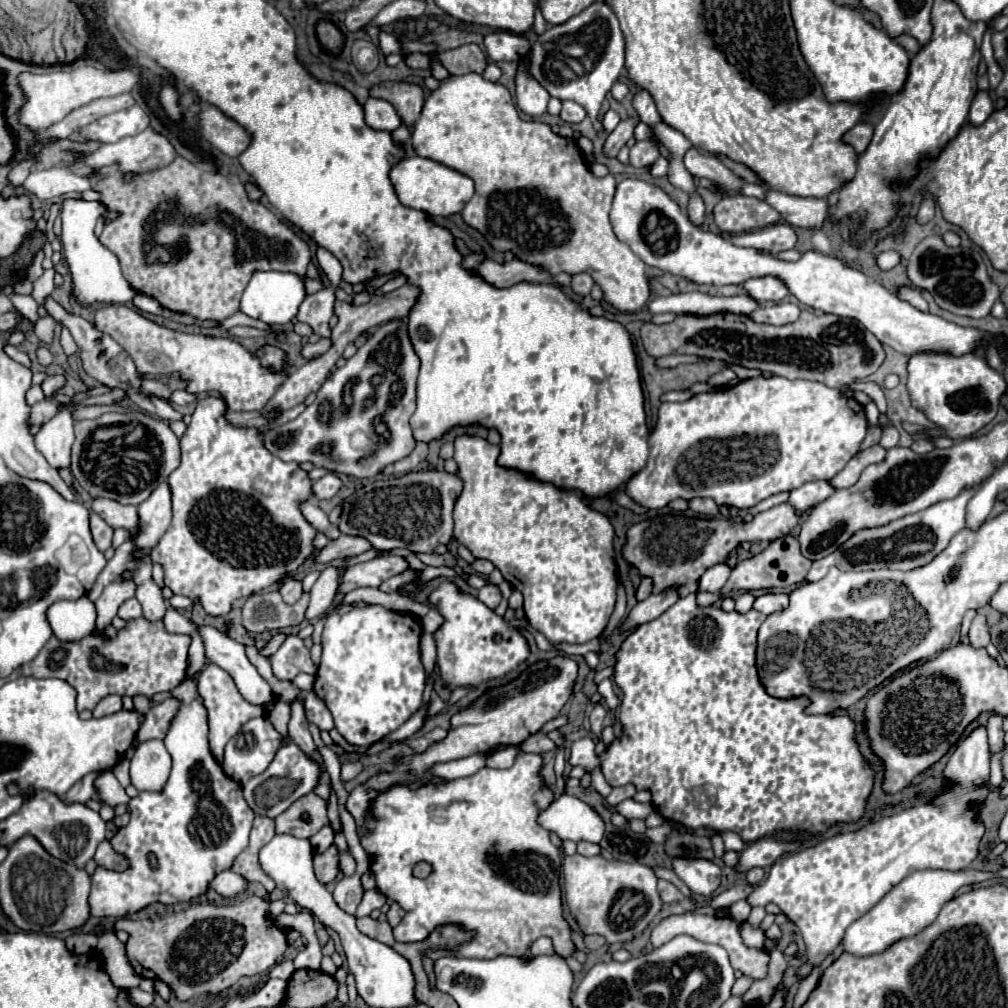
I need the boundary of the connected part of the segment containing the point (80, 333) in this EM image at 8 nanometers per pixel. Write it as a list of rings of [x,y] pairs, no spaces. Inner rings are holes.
[[[51,296],[45,298],[43,308],[47,310],[49,316],[53,316],[57,322],[63,322],[63,326],[69,328],[75,344],[79,346],[79,354],[81,354],[81,360],[83,360],[83,370],[85,370],[91,378],[95,378],[99,384],[105,384],[105,386],[111,386],[111,388],[117,386],[117,388],[127,390],[129,398],[131,398],[143,412],[147,412],[147,414],[151,414],[151,416],[155,416],[155,418],[161,418],[161,420],[181,420],[181,418],[183,418],[179,412],[175,412],[175,410],[171,408],[169,402],[165,402],[165,400],[161,400],[161,398],[145,396],[145,394],[139,392],[141,376],[137,374],[137,368],[135,368],[133,360],[127,356],[127,352],[125,352],[111,336],[99,332],[99,330],[97,330],[91,322],[87,322],[85,318],[75,316],[75,314],[67,314]]]

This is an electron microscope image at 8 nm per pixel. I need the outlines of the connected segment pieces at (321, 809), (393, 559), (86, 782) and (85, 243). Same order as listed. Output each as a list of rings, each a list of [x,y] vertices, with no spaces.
[[[309,792],[307,796],[299,798],[295,804],[291,804],[291,808],[287,808],[275,818],[275,832],[291,834],[297,838],[311,838],[321,830],[321,826],[327,824],[329,816],[325,800]]]
[[[383,556],[363,564],[355,564],[341,576],[339,592],[347,594],[361,586],[379,586],[381,582],[395,574],[401,574],[403,570],[407,570],[407,560],[401,556]]]
[[[93,772],[93,774],[87,774],[81,782],[77,782],[65,796],[61,796],[61,800],[65,802],[65,804],[75,804],[75,802],[79,802],[79,804],[85,804],[93,794],[95,794],[95,786],[93,786],[93,782],[95,782],[95,778],[99,776],[101,772]]]
[[[65,198],[61,204],[61,230],[65,230],[61,234],[61,244],[73,274],[73,294],[81,304],[125,304],[135,296],[135,290],[127,284],[127,280],[121,274],[117,256],[111,250],[107,250],[93,234],[95,222],[105,210],[107,208],[101,202],[87,202],[81,198]]]

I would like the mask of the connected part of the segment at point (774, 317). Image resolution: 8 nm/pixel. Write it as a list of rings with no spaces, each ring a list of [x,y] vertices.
[[[775,304],[775,306],[765,306],[765,308],[757,308],[753,310],[749,316],[755,322],[761,324],[775,324],[775,326],[783,326],[783,324],[791,324],[799,318],[801,310],[795,304]]]

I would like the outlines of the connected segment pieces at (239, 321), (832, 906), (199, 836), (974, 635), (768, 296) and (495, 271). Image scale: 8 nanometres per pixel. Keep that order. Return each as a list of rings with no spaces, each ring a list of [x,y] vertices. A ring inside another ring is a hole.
[[[240,310],[237,311],[233,316],[219,322],[219,327],[226,330],[232,328],[233,326],[249,326],[260,330],[267,330],[269,328],[266,323],[248,317]]]
[[[985,726],[975,728],[965,740],[959,740],[945,770],[943,770],[945,788],[927,804],[917,804],[897,812],[893,816],[883,816],[877,822],[871,822],[859,830],[837,834],[833,838],[825,838],[815,846],[807,846],[795,854],[779,858],[767,876],[751,896],[747,898],[751,906],[767,906],[769,902],[777,904],[783,914],[787,914],[795,926],[799,928],[805,940],[805,958],[797,970],[797,978],[807,978],[813,968],[821,966],[821,962],[841,944],[843,934],[849,924],[859,920],[865,912],[869,912],[903,876],[909,876],[917,870],[937,868],[937,870],[965,870],[979,852],[979,842],[985,834],[985,824],[977,820],[977,806],[987,798],[989,784],[989,742]]]
[[[185,678],[177,688],[171,690],[171,696],[179,700],[177,714],[173,716],[169,730],[163,738],[163,744],[173,760],[171,776],[159,792],[139,792],[135,798],[129,800],[131,820],[125,828],[117,830],[117,834],[111,840],[111,846],[119,854],[125,854],[131,860],[131,868],[127,872],[111,872],[111,870],[97,868],[91,884],[91,894],[89,894],[91,916],[121,918],[149,906],[151,902],[175,904],[175,902],[187,902],[195,896],[201,896],[207,892],[213,876],[227,870],[233,864],[235,856],[239,856],[249,844],[249,832],[251,832],[255,814],[247,806],[241,786],[223,772],[221,764],[215,760],[209,748],[207,708],[203,708],[203,698],[199,696],[195,678]],[[147,852],[155,852],[157,870],[149,868]]]
[[[977,614],[973,618],[971,628],[969,628],[969,640],[973,646],[987,646],[991,642],[989,624],[987,624],[987,618],[983,614]]]
[[[775,276],[751,278],[751,280],[747,280],[743,284],[743,288],[757,302],[779,302],[779,300],[783,300],[789,294],[787,286]]]
[[[513,258],[511,262],[503,262],[503,264],[485,260],[479,266],[475,266],[471,272],[475,272],[475,276],[487,280],[487,284],[495,288],[509,288],[519,282],[537,282],[537,284],[551,282],[551,276],[545,270],[531,266],[527,262],[521,262],[517,258]]]

